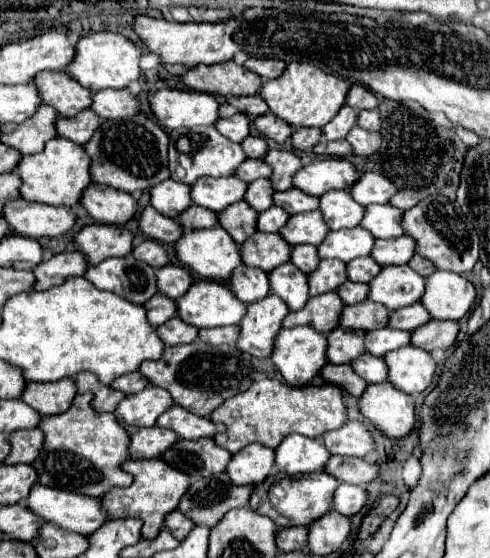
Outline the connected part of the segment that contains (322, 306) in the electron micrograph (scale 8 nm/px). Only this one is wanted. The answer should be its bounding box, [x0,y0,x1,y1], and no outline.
[283,293,343,333]

